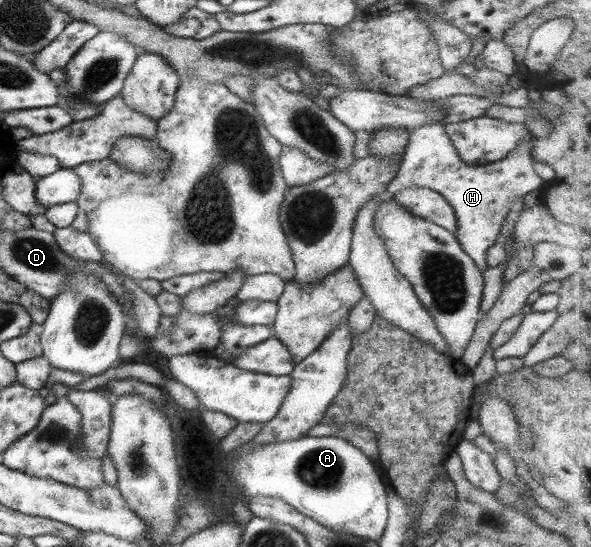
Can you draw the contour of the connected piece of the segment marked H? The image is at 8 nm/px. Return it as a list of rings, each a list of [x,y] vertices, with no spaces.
[[[437,122],[423,124],[408,134],[399,170],[387,183],[381,198],[387,200],[393,196],[393,192],[413,186],[436,191],[453,209],[457,221],[454,237],[461,250],[472,259],[475,268],[483,274],[488,269],[484,256],[501,232],[503,220],[511,208],[511,200],[517,196],[525,196],[545,184],[534,172],[535,161],[531,157],[531,144],[534,138],[531,131],[527,131],[527,137],[519,139],[519,143],[503,159],[482,166],[469,166],[463,163],[461,158],[457,157],[451,140],[445,135],[443,126]]]

